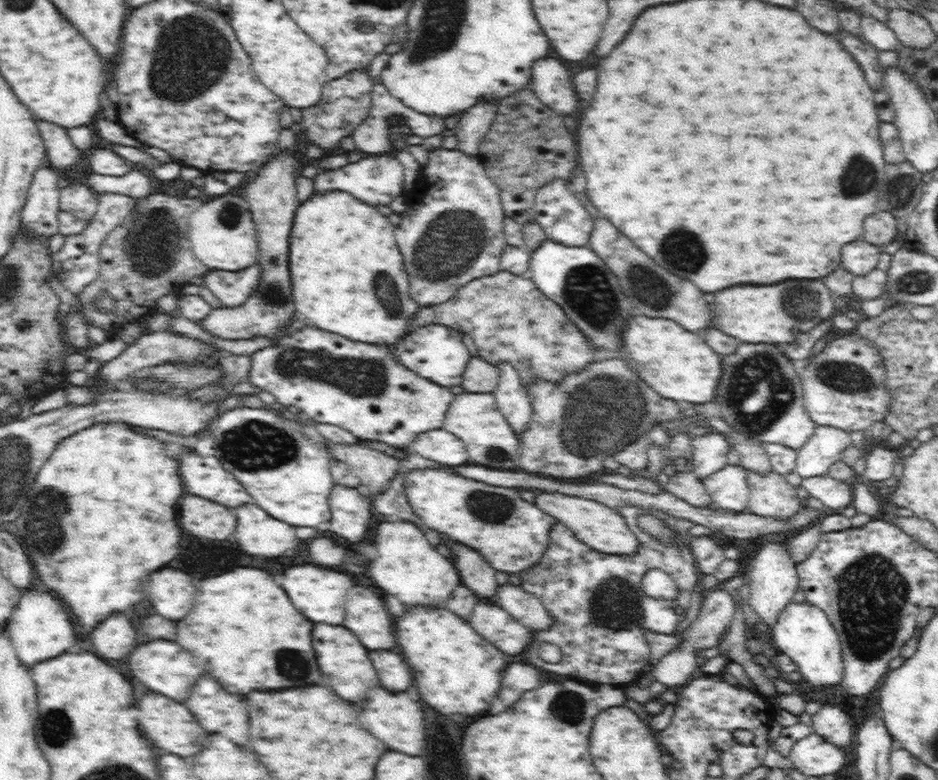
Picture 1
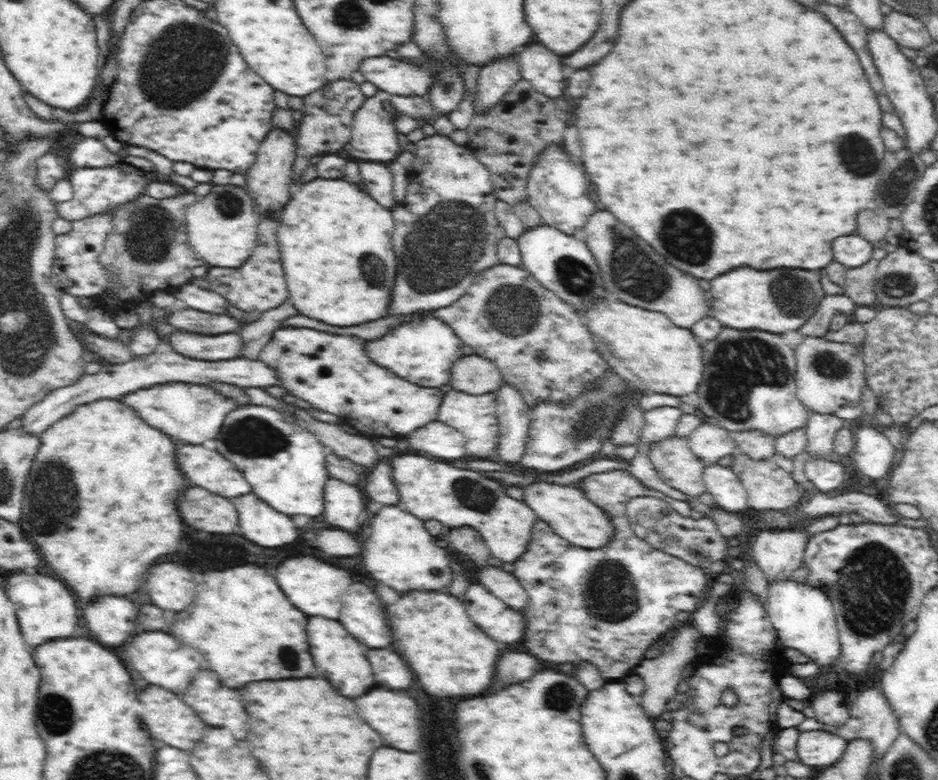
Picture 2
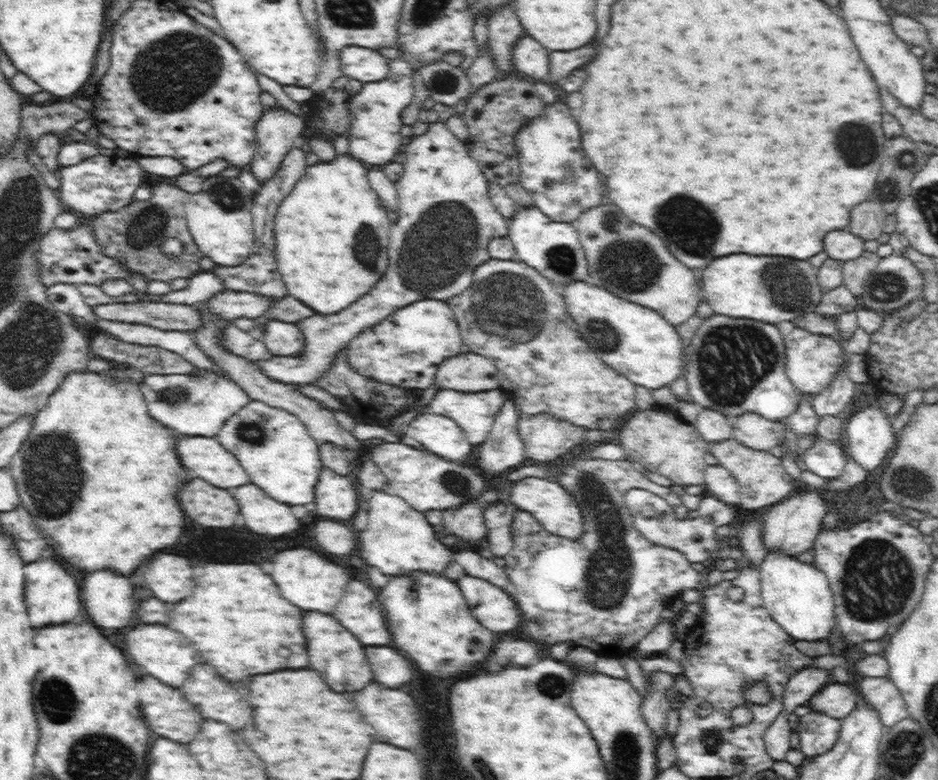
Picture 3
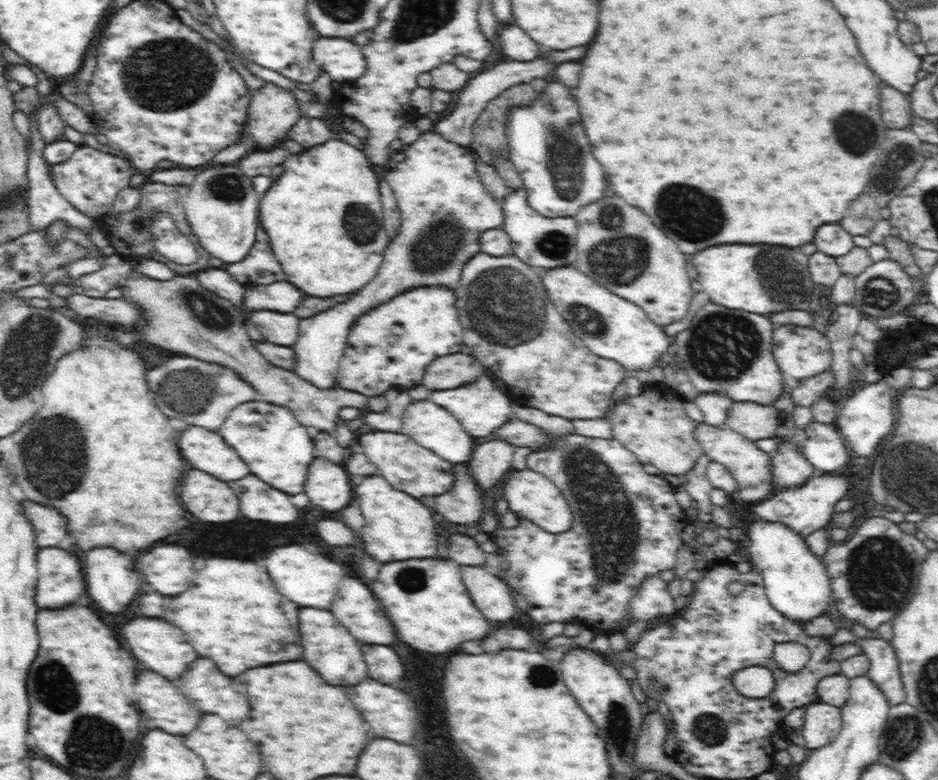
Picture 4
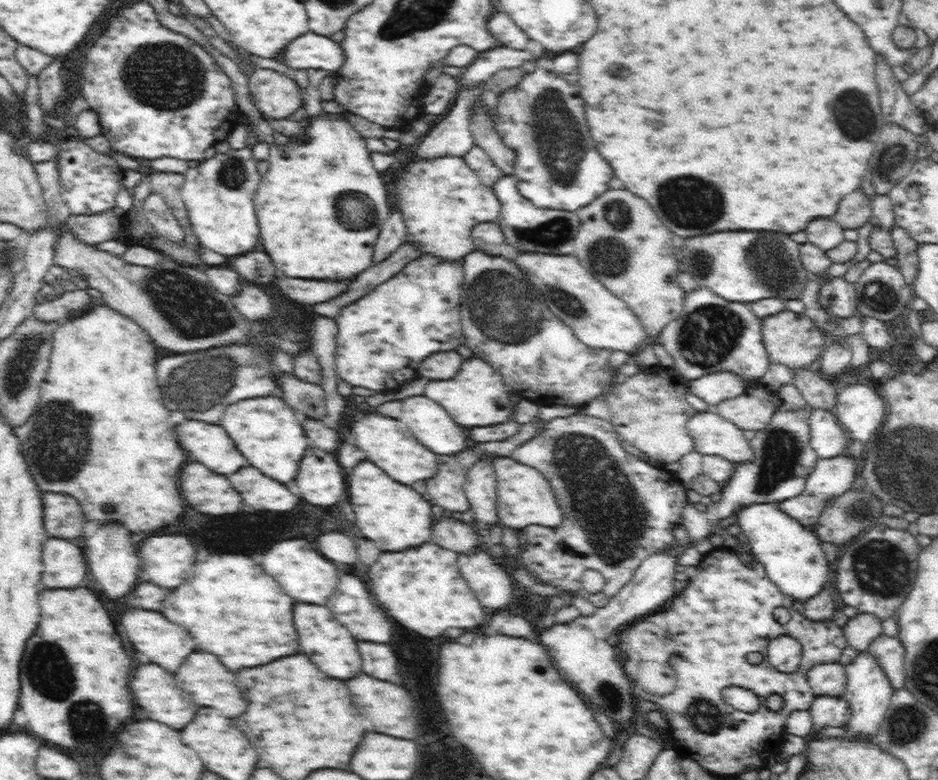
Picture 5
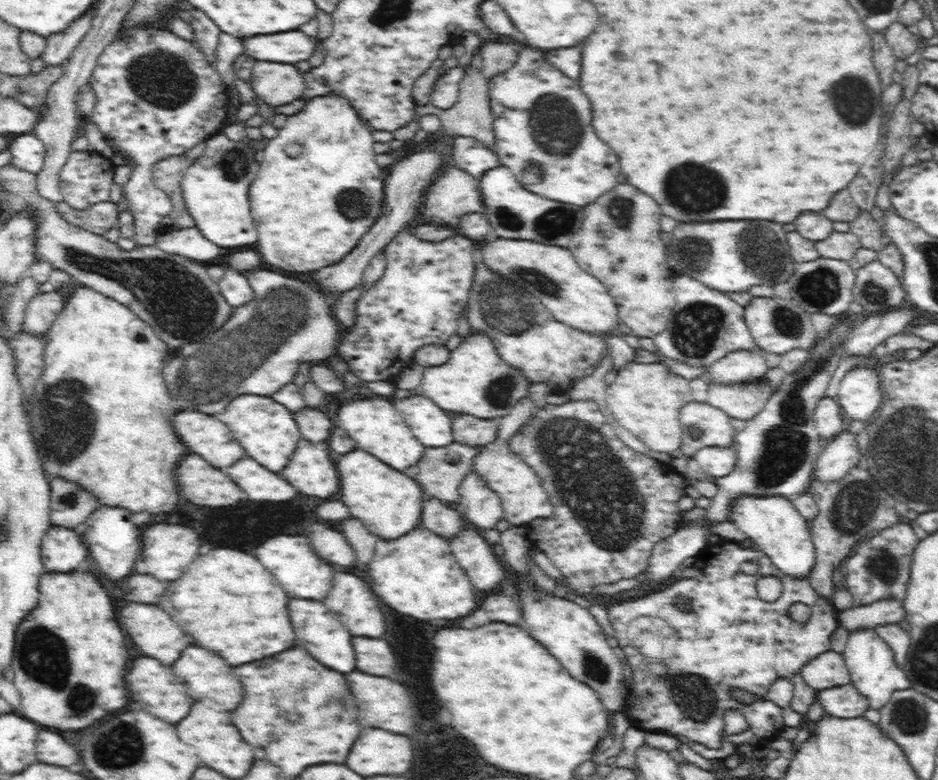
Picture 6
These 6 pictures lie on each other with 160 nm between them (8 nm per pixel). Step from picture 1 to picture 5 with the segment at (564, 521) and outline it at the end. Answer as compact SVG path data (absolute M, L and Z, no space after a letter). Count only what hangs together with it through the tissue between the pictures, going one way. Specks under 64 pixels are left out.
M491 456L497 482L497 513L499 523L512 530L524 530L528 526L539 525L549 528L563 525L563 509L556 500L555 493L547 477L538 470L514 460L512 457Z

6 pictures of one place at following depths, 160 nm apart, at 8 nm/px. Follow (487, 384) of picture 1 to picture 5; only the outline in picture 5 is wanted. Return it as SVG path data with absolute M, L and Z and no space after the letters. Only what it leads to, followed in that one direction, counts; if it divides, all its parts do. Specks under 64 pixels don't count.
M455 350L432 352L421 360L417 374L432 380L452 378L456 374L462 358L462 355L456 353Z

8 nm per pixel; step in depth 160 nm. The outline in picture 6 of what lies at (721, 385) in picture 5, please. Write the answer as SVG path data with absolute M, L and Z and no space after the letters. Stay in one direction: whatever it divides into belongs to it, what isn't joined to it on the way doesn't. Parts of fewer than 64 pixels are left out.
M757 345L754 348L738 348L728 352L726 356L716 360L707 369L703 378L710 382L746 382L759 381L764 379L764 374L768 370L764 350Z

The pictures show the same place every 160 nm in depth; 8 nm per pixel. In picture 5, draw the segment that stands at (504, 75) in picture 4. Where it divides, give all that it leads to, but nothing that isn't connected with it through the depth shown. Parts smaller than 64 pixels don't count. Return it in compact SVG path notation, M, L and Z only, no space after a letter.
M484 84L462 91L453 101L446 118L421 137L413 149L414 158L462 157L475 145L470 133L470 110L483 96Z

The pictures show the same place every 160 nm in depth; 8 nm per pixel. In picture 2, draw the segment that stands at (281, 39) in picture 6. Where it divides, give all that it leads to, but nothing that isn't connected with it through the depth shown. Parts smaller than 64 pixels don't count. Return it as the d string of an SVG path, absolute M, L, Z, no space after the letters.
M386 55L367 59L358 72L378 89L393 95L426 98L432 86L432 72L428 68L418 68L406 60L390 62Z

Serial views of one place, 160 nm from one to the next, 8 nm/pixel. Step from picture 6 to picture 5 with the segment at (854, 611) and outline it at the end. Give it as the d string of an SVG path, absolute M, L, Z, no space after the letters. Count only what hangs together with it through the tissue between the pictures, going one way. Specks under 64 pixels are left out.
M858 612L855 616L848 618L843 631L848 645L857 651L867 650L875 638L884 634L882 620L876 615L864 612Z

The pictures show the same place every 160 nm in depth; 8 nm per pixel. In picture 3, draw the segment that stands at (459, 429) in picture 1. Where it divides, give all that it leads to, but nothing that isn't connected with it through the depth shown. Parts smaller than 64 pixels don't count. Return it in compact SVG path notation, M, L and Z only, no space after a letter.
M500 388L481 392L440 390L428 404L427 410L456 420L465 438L474 445L488 438L497 412L508 399Z

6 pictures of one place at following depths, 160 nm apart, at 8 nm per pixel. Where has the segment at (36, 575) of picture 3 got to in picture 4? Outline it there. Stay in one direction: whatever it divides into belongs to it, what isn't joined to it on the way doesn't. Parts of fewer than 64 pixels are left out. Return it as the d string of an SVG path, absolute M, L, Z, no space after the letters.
M44 547L37 551L37 577L35 601L38 608L52 608L52 610L62 610L66 604L78 602L84 596L84 578L82 578L82 568L80 568L80 557L72 550L60 547Z

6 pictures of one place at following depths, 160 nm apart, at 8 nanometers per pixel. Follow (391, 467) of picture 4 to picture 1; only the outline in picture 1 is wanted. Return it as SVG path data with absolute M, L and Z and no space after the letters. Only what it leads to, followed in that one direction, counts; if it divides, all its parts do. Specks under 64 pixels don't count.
M412 468L408 469L403 477L406 500L410 503L414 515L420 518L420 522L428 530L444 532L452 540L461 542L474 551L480 550L479 553L486 556L486 562L490 562L496 571L518 574L538 563L543 558L544 548L550 543L551 529L559 523L554 517L538 510L537 505L524 502L518 496L517 489L490 486L485 482L456 474L452 468Z

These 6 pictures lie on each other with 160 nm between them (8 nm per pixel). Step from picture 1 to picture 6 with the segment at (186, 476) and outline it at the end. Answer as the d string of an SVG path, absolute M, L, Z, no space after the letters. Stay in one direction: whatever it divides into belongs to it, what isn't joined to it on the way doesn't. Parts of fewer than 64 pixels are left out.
M177 411L171 418L181 442L212 466L230 466L245 456L244 448L233 438L230 428L214 416L196 411Z

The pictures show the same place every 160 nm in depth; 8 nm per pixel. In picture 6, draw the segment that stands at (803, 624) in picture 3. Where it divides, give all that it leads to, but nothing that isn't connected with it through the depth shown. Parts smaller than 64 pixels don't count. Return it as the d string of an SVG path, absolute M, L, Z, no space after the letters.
M743 495L731 504L729 520L752 542L753 548L765 552L769 559L788 576L805 578L815 566L815 548L809 532L809 522L796 510L791 499L785 496Z

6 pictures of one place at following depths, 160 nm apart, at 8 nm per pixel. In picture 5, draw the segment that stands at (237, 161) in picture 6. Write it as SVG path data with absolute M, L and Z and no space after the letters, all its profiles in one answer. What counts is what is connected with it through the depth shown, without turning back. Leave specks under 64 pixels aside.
M247 145L241 149L229 149L225 153L216 153L210 159L200 161L196 167L189 167L184 175L180 199L184 201L191 228L195 232L199 244L226 256L236 256L248 250L254 250L258 244L258 222L255 215L255 194L260 185L261 175L256 169L257 160L252 149Z

